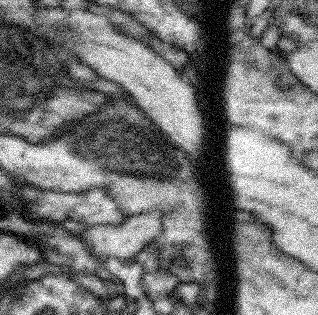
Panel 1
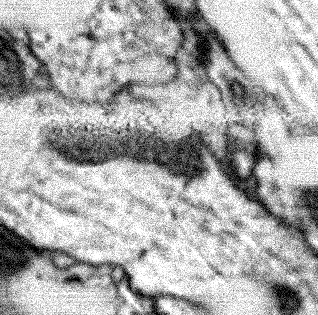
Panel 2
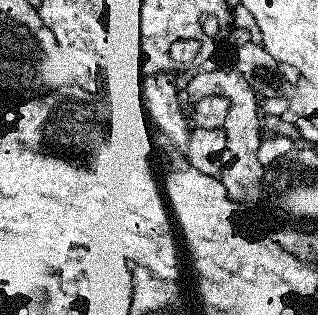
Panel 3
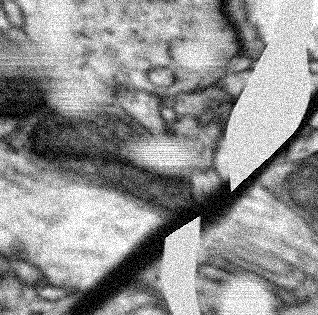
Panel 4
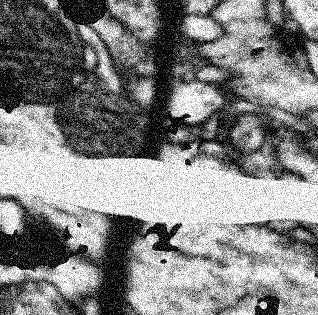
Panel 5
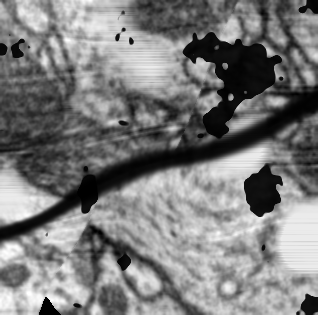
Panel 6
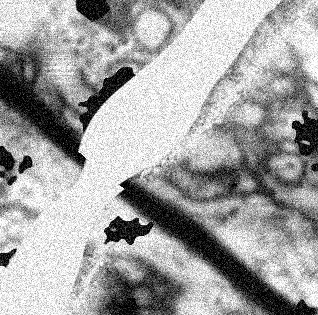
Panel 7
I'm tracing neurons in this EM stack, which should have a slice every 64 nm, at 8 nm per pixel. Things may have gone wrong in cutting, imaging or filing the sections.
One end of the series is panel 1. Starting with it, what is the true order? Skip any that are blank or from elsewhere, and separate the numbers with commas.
1, 5, 7, 6, 4, 3, 2

